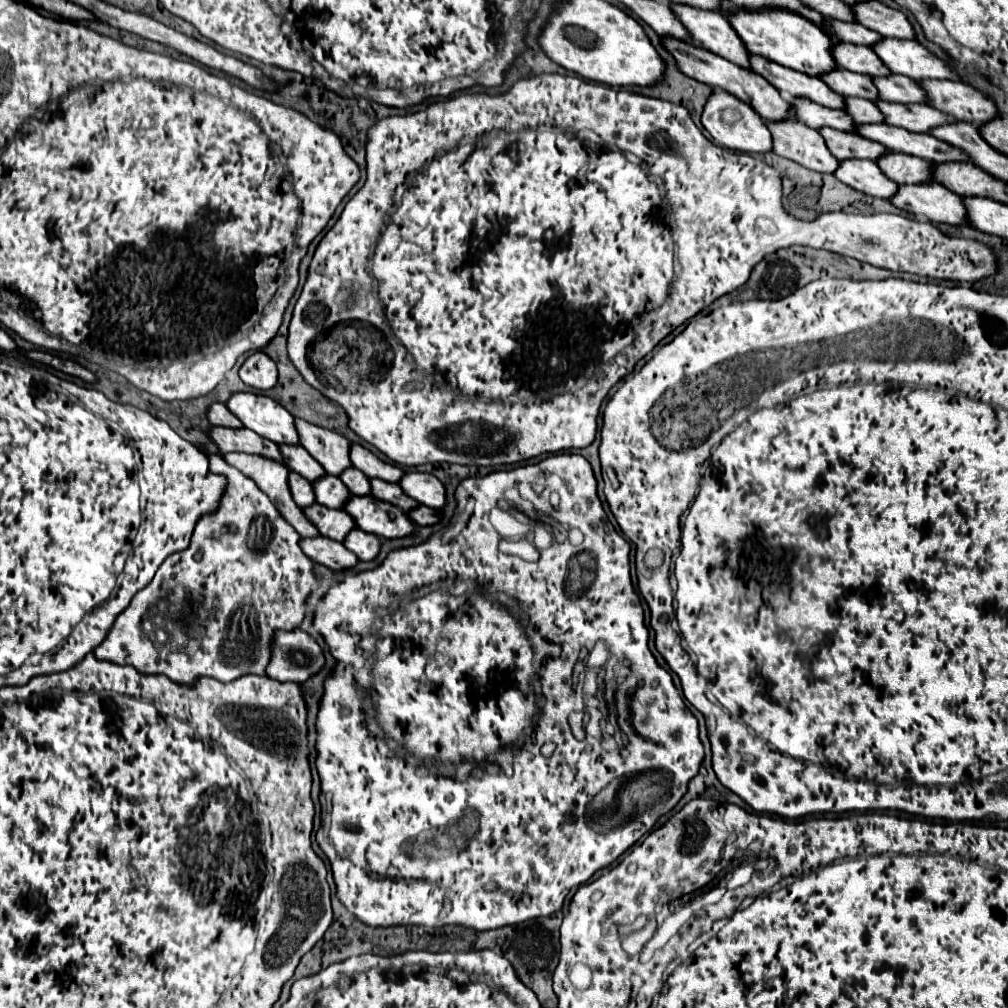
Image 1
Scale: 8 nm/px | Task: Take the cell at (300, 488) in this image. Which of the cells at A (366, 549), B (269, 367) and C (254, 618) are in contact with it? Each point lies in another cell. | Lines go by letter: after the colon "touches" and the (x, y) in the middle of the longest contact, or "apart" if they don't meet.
A: apart
B: apart
C: apart

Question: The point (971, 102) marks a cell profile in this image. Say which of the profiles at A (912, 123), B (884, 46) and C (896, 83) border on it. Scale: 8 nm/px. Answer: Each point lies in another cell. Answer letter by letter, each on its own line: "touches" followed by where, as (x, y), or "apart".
A: touches (946, 114)
B: touches (939, 79)
C: touches (922, 88)

